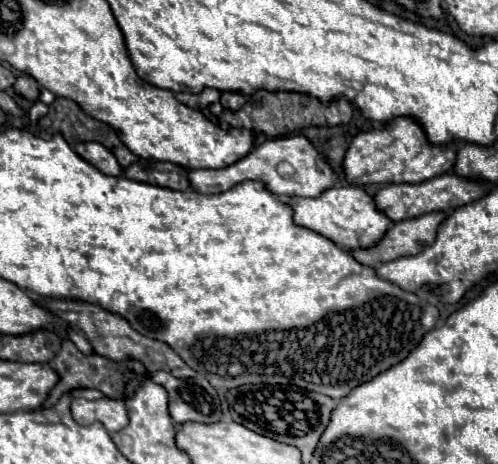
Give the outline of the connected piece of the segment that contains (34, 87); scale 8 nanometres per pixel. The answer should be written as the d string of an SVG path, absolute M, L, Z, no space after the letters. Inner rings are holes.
M20 75L14 83L14 91L28 101L38 101L38 97L40 97L40 85L30 75Z

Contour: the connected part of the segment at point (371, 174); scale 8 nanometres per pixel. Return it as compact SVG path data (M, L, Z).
M398 117L392 123L366 131L354 137L350 143L342 169L350 185L372 183L422 183L432 177L452 171L456 159L456 145L432 145L428 143L422 127L410 117Z

